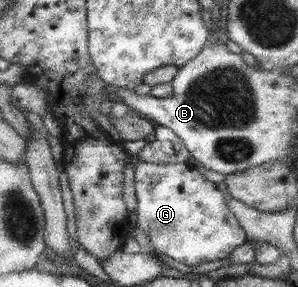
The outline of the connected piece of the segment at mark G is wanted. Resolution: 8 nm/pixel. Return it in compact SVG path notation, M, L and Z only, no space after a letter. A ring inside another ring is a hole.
M140 161L134 167L134 195L136 198L136 223L138 233L144 233L148 239L147 252L154 256L164 255L191 268L198 263L208 263L224 259L232 249L244 244L246 236L234 215L228 210L224 196L217 185L204 178L198 167L186 163L154 164Z

